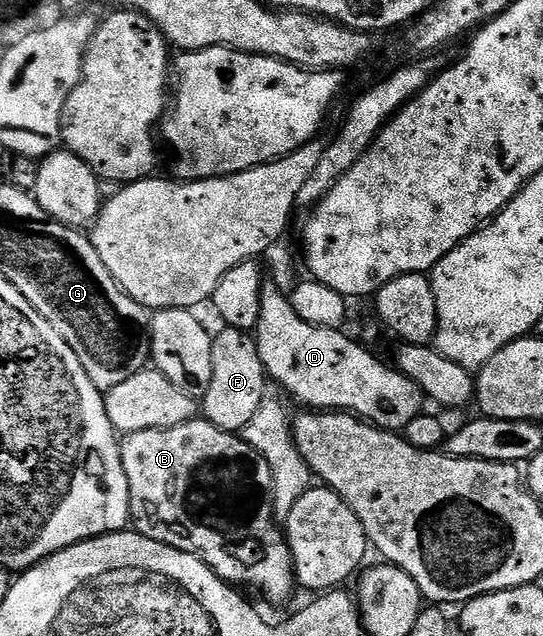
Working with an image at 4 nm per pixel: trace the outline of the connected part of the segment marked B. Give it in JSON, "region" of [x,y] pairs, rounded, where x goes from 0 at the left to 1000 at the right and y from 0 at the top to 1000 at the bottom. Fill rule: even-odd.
{"region":[[[365,656],[315,675],[241,681],[221,692],[221,700],[238,764],[238,814],[258,841],[366,874],[424,920],[481,923],[481,936],[495,948],[525,948],[538,939],[543,931],[540,877],[523,833],[514,832],[512,818],[510,822],[503,818],[506,774],[499,731],[455,700],[451,689],[425,678],[405,678],[376,656]]]}

